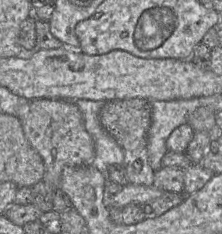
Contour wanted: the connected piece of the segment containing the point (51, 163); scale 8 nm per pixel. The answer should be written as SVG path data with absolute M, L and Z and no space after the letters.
M34 99L19 108L18 118L25 137L44 161L45 174L42 180L54 190L58 188L65 167L92 164L94 143L76 104L65 100Z

